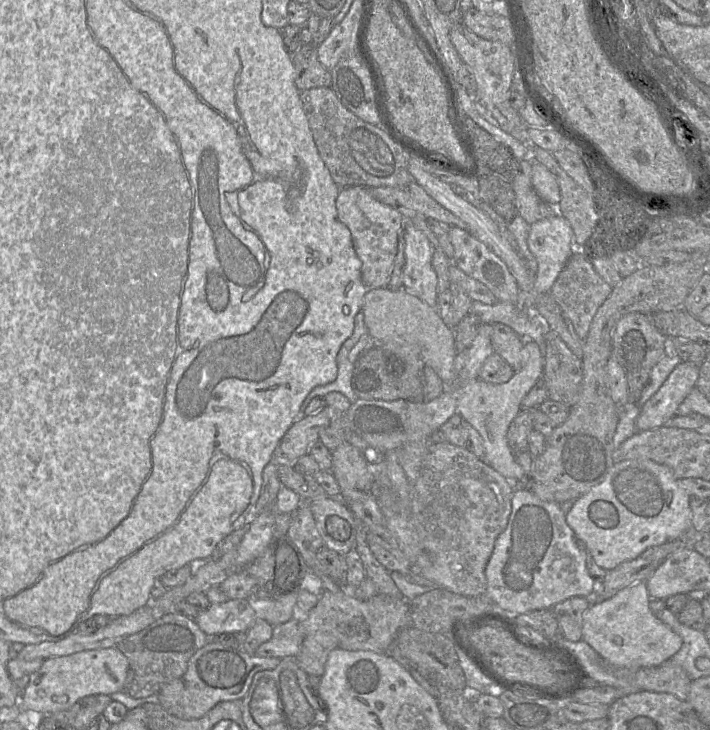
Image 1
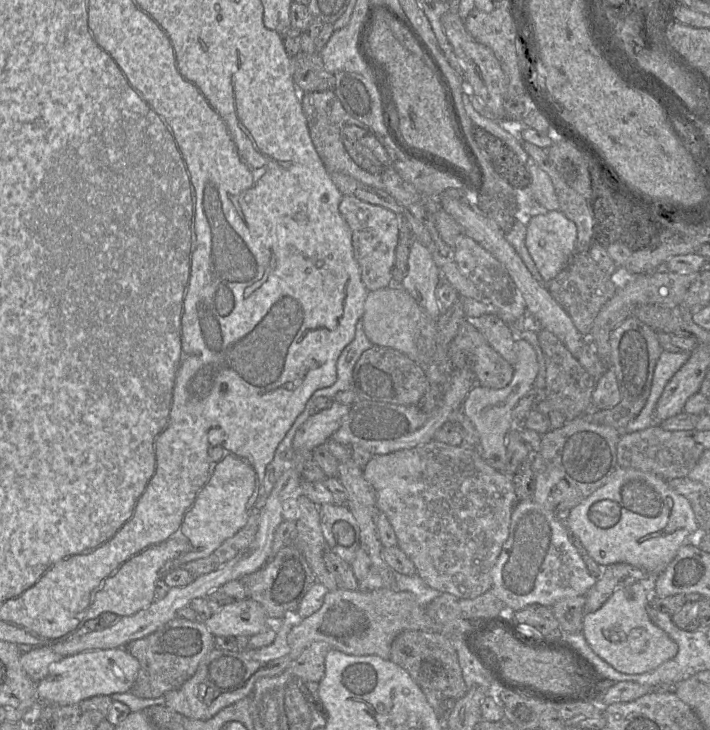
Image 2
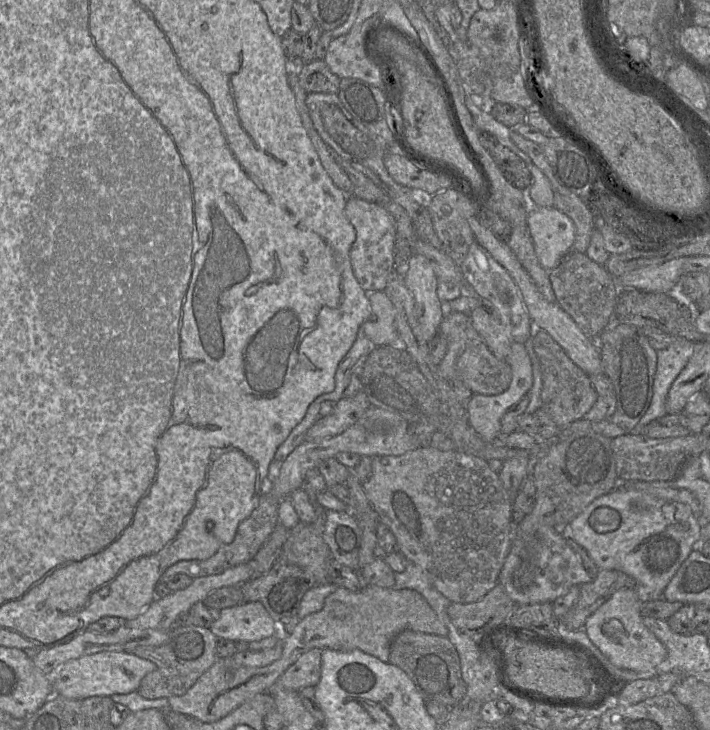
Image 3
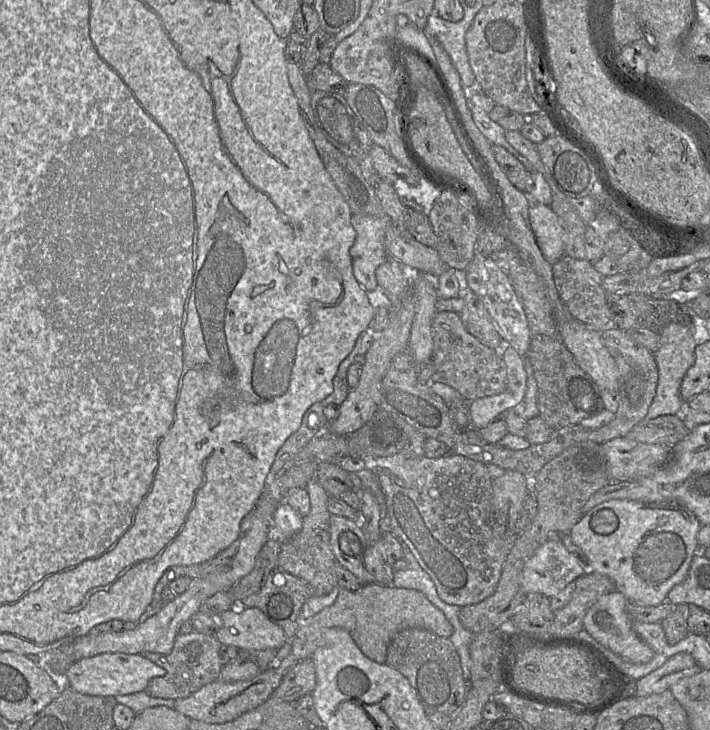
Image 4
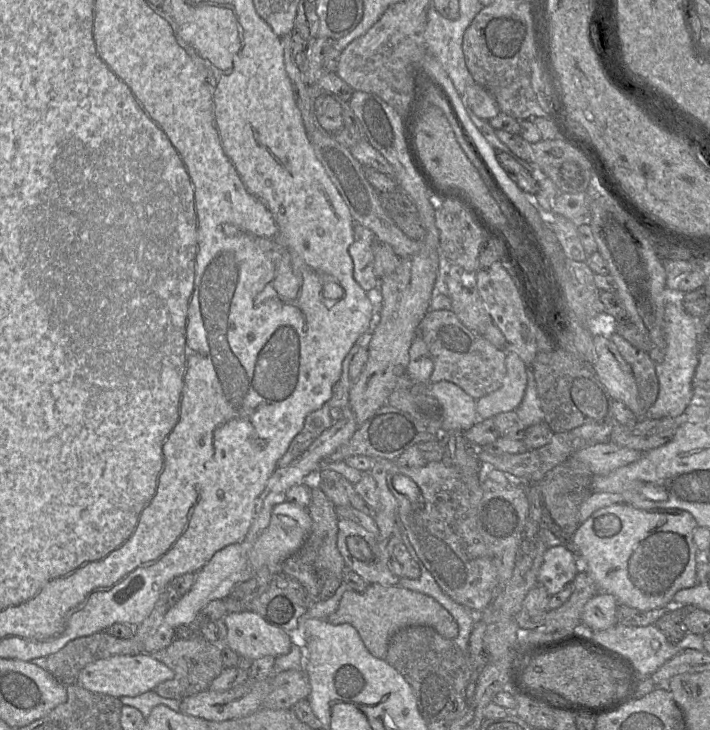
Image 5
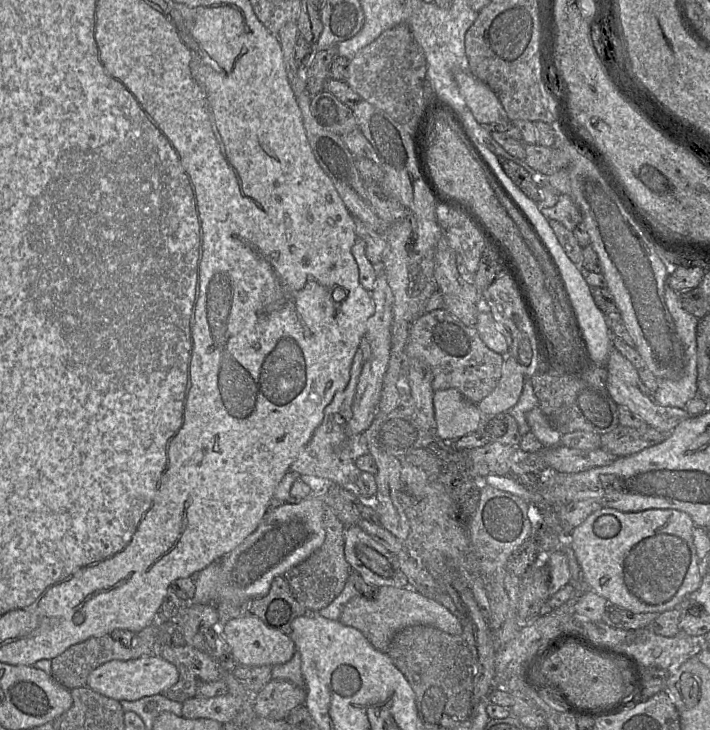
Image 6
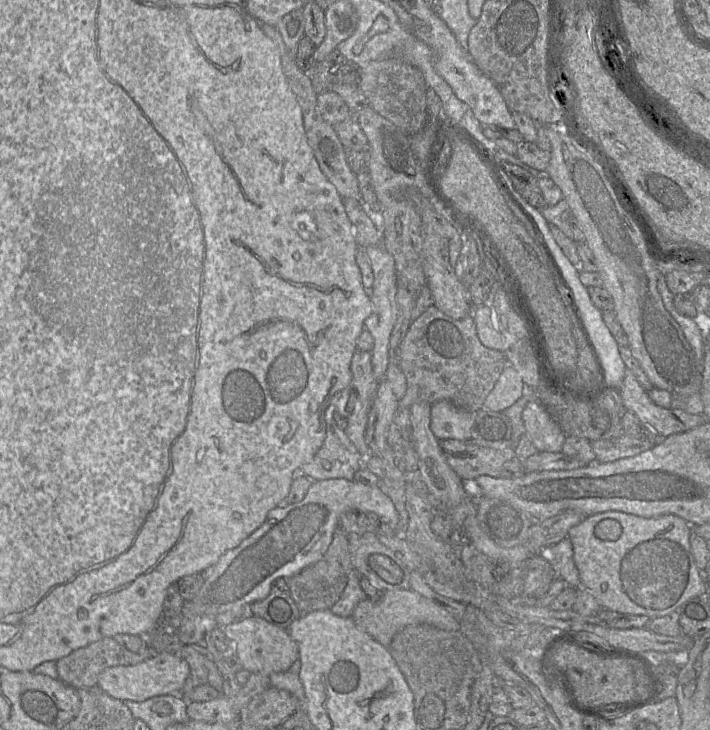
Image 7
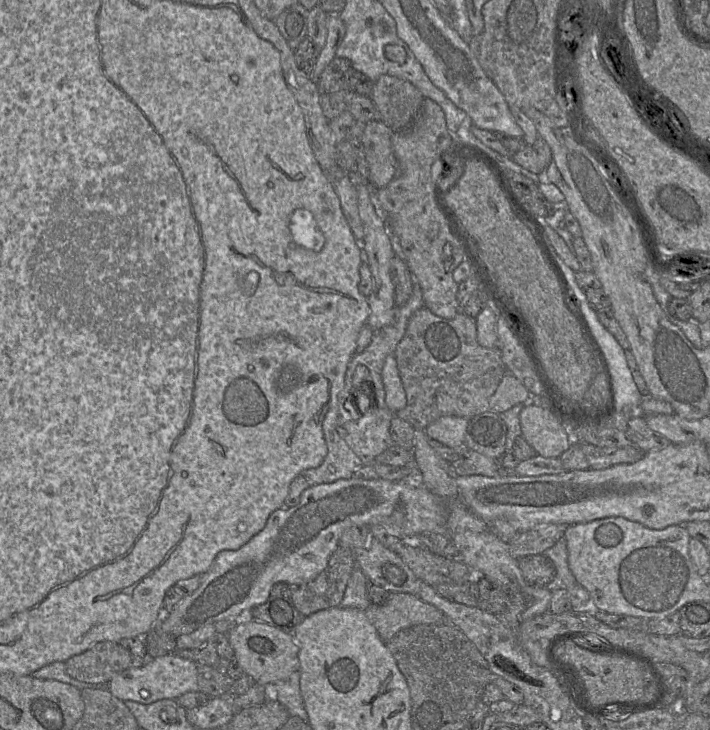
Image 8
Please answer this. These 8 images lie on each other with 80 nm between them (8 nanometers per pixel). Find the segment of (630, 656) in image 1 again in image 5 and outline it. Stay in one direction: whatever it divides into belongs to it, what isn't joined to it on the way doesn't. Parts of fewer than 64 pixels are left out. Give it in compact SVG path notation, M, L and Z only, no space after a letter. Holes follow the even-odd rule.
M598 592L584 605L581 623L586 630L606 630L617 624L617 599L605 592Z

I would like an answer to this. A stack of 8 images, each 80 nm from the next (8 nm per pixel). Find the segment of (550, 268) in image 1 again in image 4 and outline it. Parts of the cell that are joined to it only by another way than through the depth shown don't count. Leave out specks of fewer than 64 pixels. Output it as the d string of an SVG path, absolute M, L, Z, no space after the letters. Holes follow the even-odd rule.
M531 204L529 220L536 243L545 260L550 264L554 264L565 256L563 227L550 206Z

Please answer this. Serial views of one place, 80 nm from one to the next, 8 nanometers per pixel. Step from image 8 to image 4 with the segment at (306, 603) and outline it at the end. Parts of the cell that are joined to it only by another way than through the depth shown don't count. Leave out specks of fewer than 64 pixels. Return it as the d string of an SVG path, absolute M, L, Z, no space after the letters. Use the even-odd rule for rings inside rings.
M317 479L310 480L305 489L310 497L310 512L306 517L303 517L302 529L282 543L278 556L278 567L308 582L312 596L319 597L329 594L338 586L337 564L339 563L330 544L329 522L331 513L327 508L330 495Z

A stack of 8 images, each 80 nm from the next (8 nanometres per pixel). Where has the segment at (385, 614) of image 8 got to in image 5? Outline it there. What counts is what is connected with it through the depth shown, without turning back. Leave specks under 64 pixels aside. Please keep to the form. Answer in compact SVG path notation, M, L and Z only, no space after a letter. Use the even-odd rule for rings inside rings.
M369 584L363 592L347 590L343 594L337 610L326 620L334 625L348 623L355 627L369 652L380 659L386 658L390 637L404 627L410 625L430 626L448 639L454 639L459 632L454 617L435 599L400 585Z

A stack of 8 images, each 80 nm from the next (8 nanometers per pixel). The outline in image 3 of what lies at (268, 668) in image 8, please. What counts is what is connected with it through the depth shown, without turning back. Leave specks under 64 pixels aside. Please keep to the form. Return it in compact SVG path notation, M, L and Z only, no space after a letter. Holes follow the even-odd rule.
M242 602L239 605L220 610L220 616L210 628L211 632L220 639L233 642L246 641L247 643L259 641L281 632L276 630L276 623L270 617L261 602Z

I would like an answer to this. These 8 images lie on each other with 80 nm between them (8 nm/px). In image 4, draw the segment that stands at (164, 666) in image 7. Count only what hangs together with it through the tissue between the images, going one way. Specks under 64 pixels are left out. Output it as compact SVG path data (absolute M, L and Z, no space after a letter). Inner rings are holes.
M107 652L77 660L66 671L64 681L58 681L81 694L115 697L142 692L150 679L165 674L166 671L162 667L140 654Z

